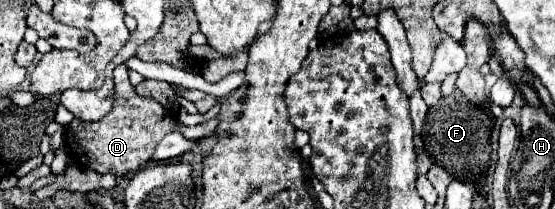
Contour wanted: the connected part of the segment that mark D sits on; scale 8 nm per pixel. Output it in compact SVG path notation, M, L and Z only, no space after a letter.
M116 66L114 90L116 90L116 102L108 116L104 116L98 122L84 122L74 118L66 126L66 148L78 166L96 170L100 174L112 172L116 176L126 176L130 172L140 170L140 166L144 166L150 160L154 146L168 132L180 132L190 140L198 140L210 135L218 125L218 118L212 118L202 125L186 126L178 120L178 116L172 110L164 108L158 100L152 100L148 96L138 96L128 80L126 66Z

